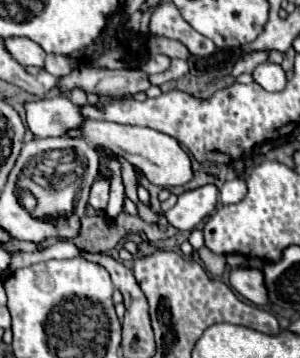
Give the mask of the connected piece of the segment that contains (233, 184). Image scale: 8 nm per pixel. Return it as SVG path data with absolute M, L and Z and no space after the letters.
M245 172L235 176L235 178L229 178L221 192L219 192L219 198L221 198L221 204L235 204L235 202L241 202L247 194L247 184L245 184Z

